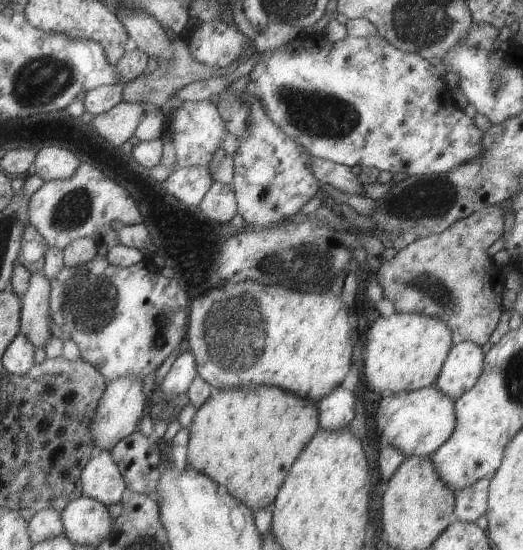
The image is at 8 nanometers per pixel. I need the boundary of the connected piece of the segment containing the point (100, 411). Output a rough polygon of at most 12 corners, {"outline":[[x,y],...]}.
{"outline":[[142,378],[107,382],[89,425],[97,450],[135,432],[147,407]]}

